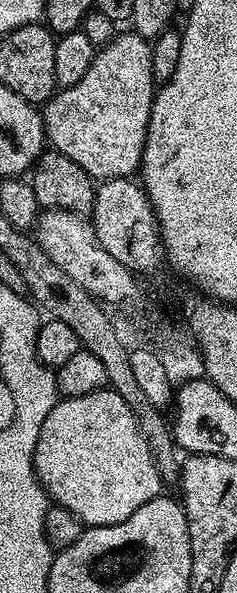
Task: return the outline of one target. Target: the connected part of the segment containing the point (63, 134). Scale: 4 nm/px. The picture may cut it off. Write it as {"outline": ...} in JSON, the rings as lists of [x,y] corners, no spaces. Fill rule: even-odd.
{"outline":[[[134,31],[117,32],[112,40],[97,48],[94,55],[94,63],[90,63],[90,71],[86,71],[86,75],[82,75],[82,79],[78,79],[78,83],[73,85],[65,85],[59,91],[52,94],[50,100],[43,102],[42,116],[44,119],[44,135],[47,144],[51,148],[57,149],[62,155],[66,155],[66,159],[74,159],[74,163],[78,163],[78,167],[82,167],[82,171],[86,171],[88,176],[97,182],[109,181],[110,179],[118,179],[119,177],[132,177],[140,168],[140,160],[142,159],[142,151],[144,150],[144,140],[146,139],[146,131],[150,123],[150,111],[152,110],[152,99],[154,96],[154,82],[152,80],[152,47],[147,37],[140,37]]]}

